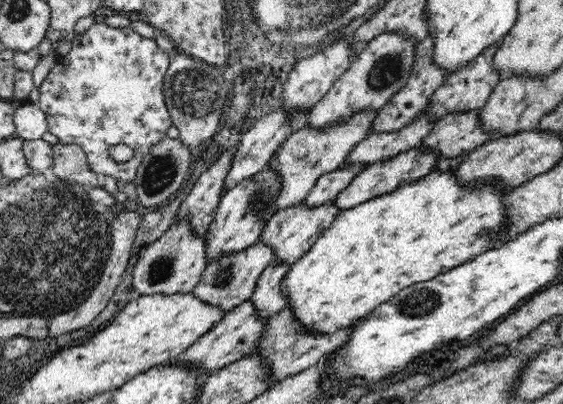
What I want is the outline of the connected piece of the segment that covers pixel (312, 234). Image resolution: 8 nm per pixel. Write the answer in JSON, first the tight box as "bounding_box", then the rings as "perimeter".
{"bounding_box":[258,203,341,264],"perimeter":[[[332,203],[314,207],[309,209],[306,205],[296,205],[282,211],[277,211],[260,233],[258,245],[266,245],[273,249],[275,256],[275,264],[294,264],[298,259],[301,259],[318,240],[318,237],[330,228],[330,225],[336,220],[336,217],[341,213]]]}

